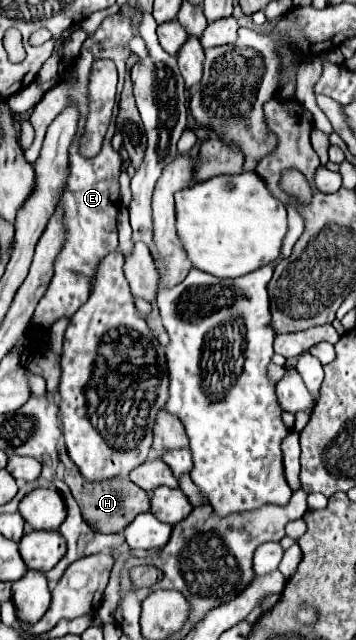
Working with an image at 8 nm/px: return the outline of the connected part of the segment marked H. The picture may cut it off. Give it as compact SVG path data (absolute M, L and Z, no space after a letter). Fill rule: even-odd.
M65 451L59 455L59 459L65 465L65 483L69 485L75 501L79 503L81 515L95 531L99 531L99 533L119 533L139 513L149 511L149 507L151 507L149 493L143 491L141 487L137 487L133 481L121 479L121 477L113 477L113 479L105 479L101 483L89 483L87 479L83 479L83 475L77 469L77 465L69 459L69 455Z

